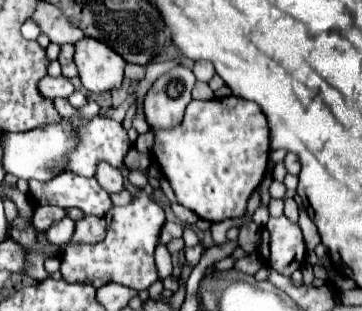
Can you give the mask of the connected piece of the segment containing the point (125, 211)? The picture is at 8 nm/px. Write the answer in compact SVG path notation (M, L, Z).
M146 184L144 188L140 188L128 206L120 208L114 206L108 216L110 216L108 234L100 244L94 246L78 244L66 250L62 258L62 278L66 282L78 284L88 282L94 288L116 282L134 290L146 290L150 284L158 280L158 270L154 264L154 248L158 244L160 228L164 224L164 210L152 200L152 186Z

